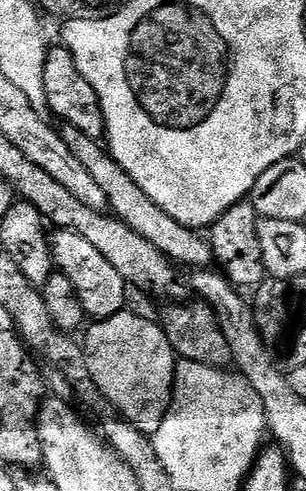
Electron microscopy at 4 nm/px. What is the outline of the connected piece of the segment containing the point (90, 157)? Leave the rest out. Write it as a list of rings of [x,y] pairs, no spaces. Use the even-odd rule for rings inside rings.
[[[67,125],[59,128],[59,135],[64,140],[70,153],[74,155],[85,167],[87,173],[98,181],[99,188],[106,193],[111,214],[121,219],[127,227],[134,229],[138,237],[150,241],[163,255],[168,256],[173,263],[183,265],[188,269],[204,269],[213,262],[214,256],[209,240],[200,239],[201,232],[191,227],[183,227],[174,217],[164,212],[164,208],[157,205],[150,196],[140,188],[122,168],[113,161],[112,156],[97,140],[86,137],[78,129]],[[209,262],[209,263],[208,263]]]

